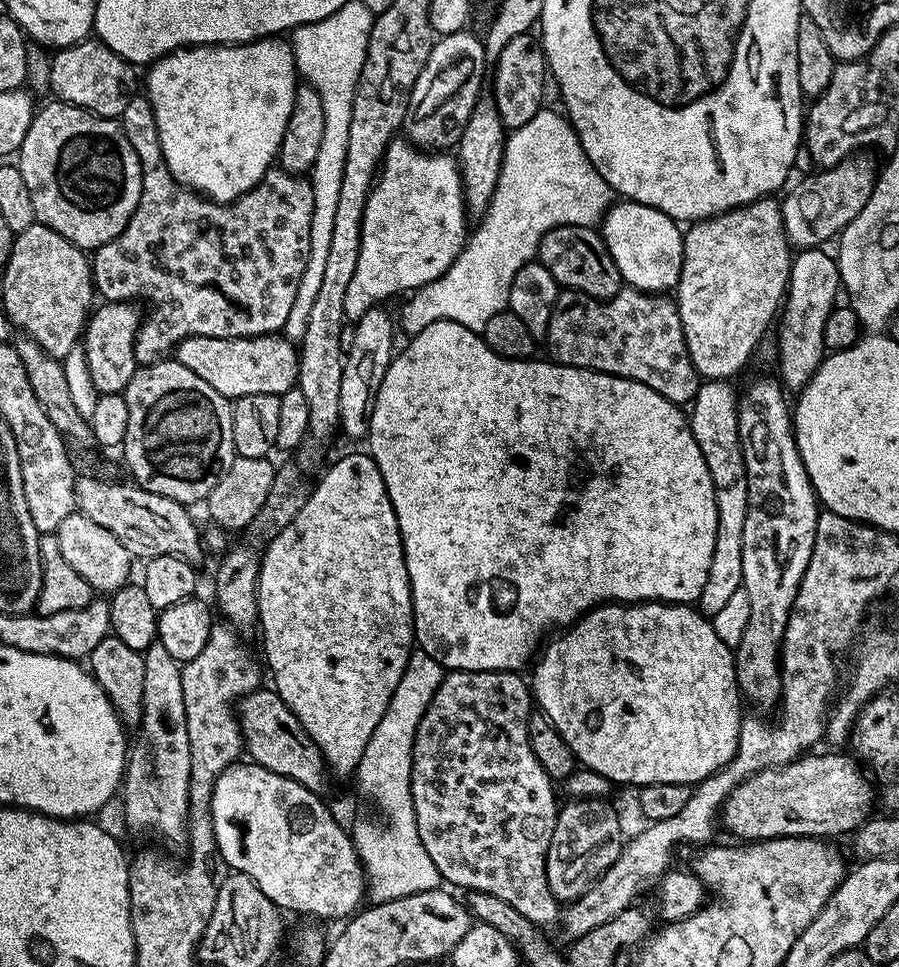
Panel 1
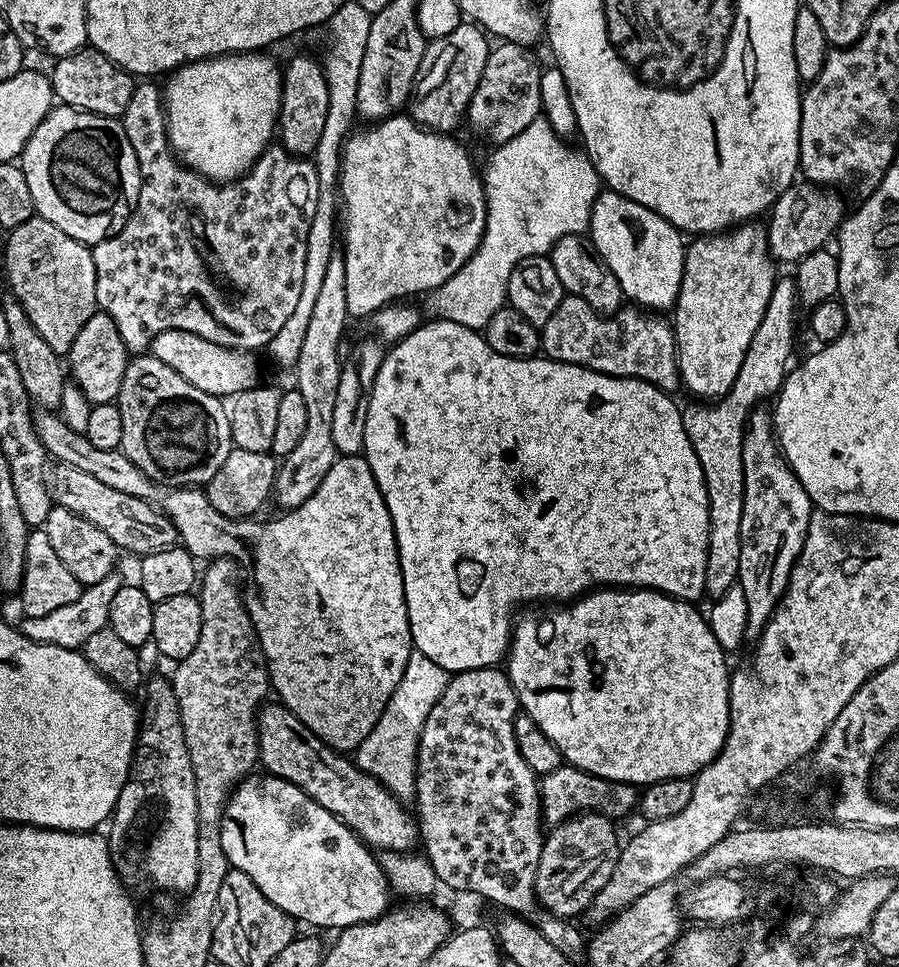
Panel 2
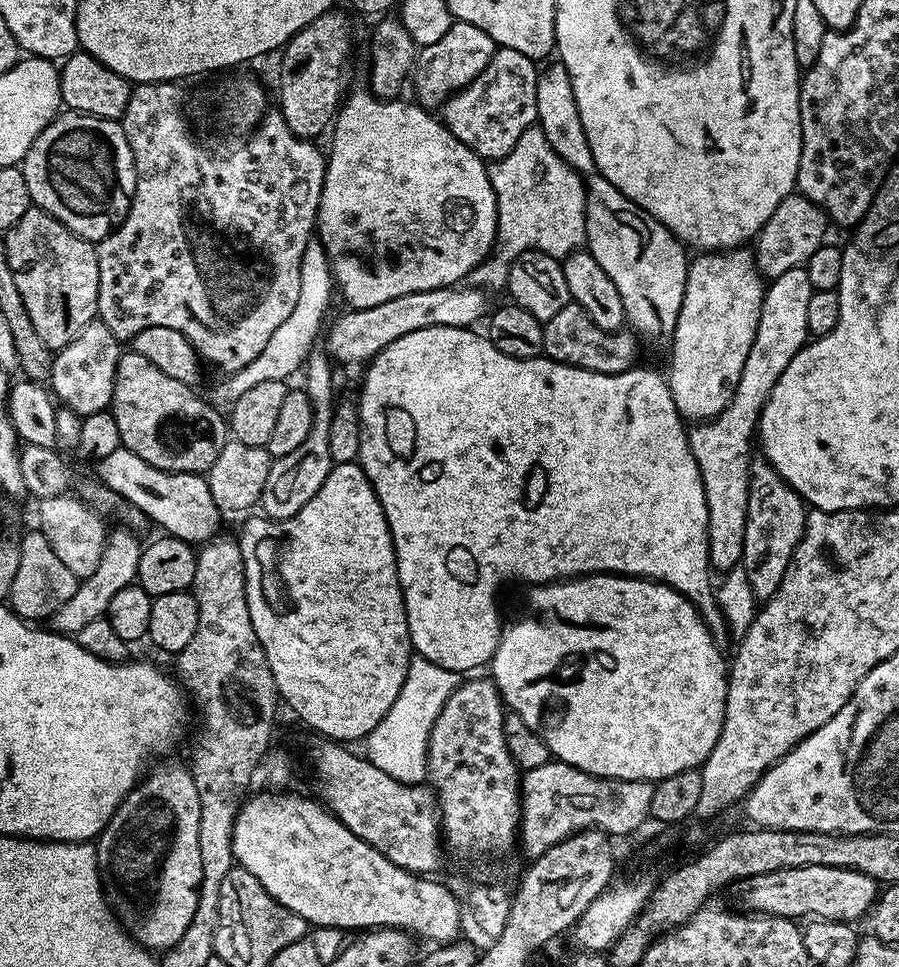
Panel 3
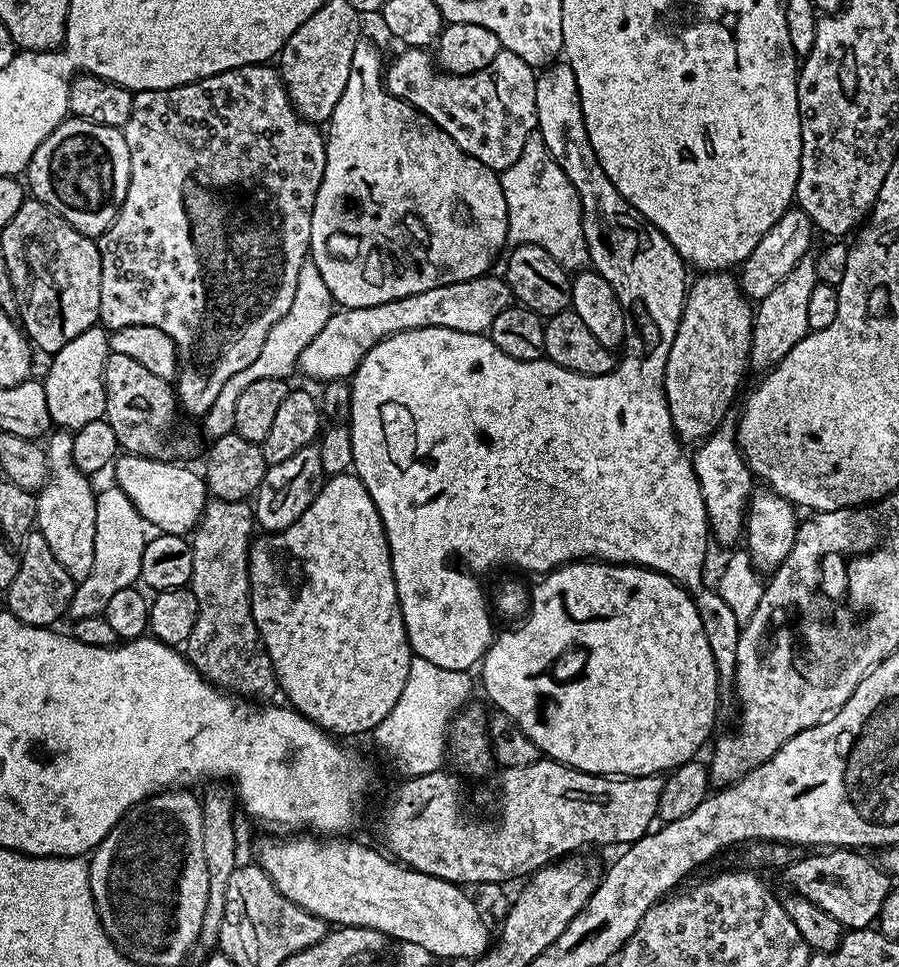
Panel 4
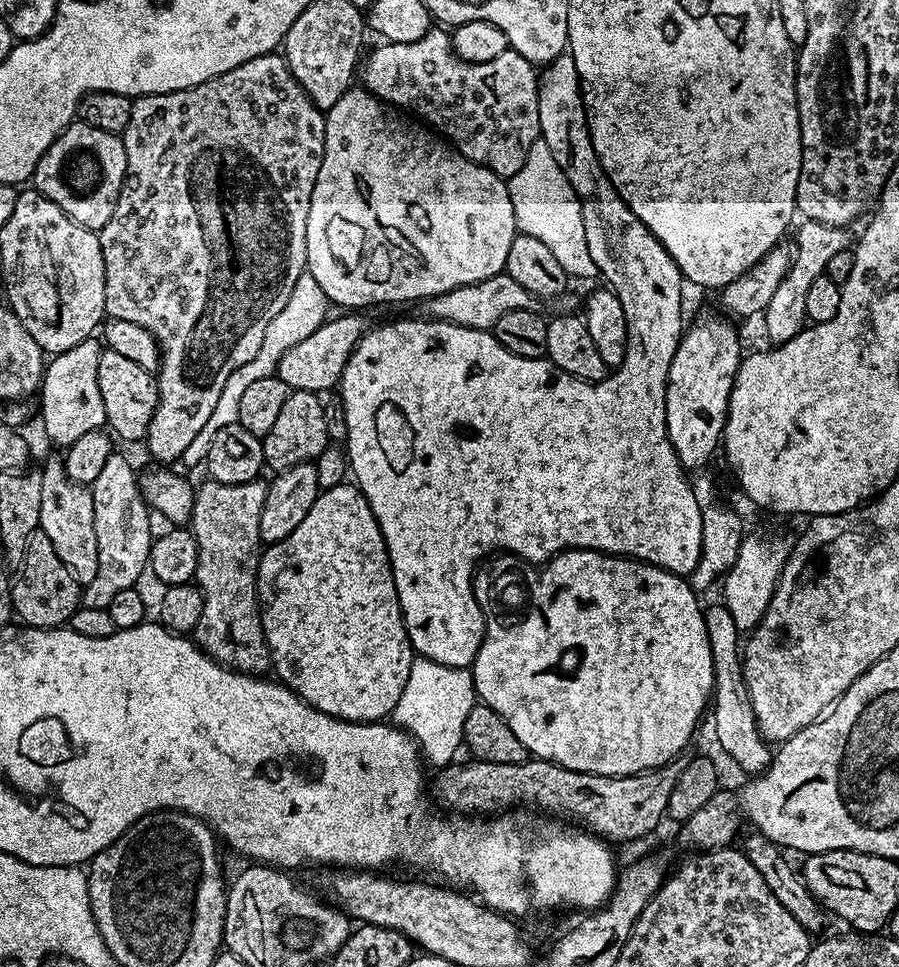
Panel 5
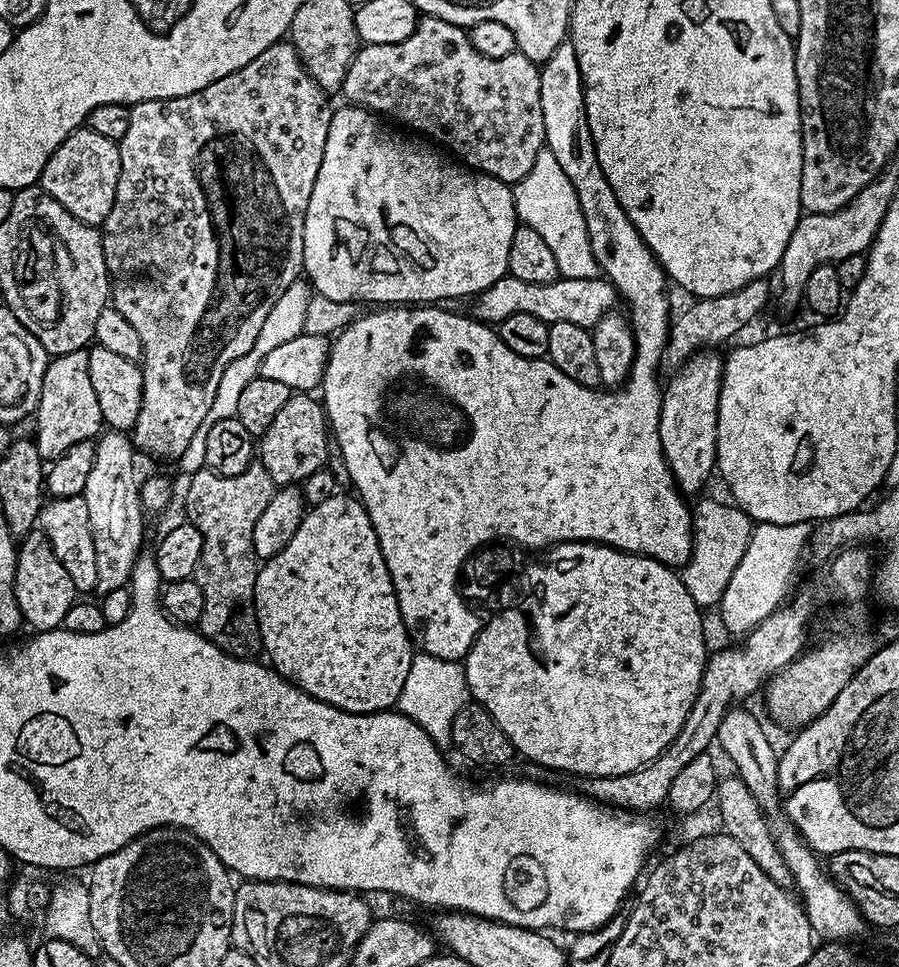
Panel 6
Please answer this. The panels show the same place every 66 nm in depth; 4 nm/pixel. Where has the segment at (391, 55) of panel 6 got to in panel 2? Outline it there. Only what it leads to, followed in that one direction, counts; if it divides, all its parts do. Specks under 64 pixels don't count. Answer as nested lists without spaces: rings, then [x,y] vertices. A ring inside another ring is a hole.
[[[500,42],[489,51],[486,70],[482,70],[482,78],[478,82],[478,90],[474,90],[474,98],[470,98],[466,113],[466,124],[469,124],[480,136],[489,140],[489,145],[495,146],[510,142],[514,134],[519,134],[530,126],[542,112],[540,106],[540,73],[541,65],[536,65],[536,60],[531,56],[529,49],[523,44],[509,44]]]

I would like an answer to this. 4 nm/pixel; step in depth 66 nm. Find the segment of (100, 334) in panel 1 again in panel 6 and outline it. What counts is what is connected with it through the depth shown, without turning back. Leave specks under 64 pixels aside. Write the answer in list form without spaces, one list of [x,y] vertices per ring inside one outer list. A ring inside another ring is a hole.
[[[87,351],[62,354],[49,359],[48,369],[42,378],[42,394],[34,413],[36,433],[34,439],[41,460],[57,460],[70,446],[83,440],[92,440],[102,432],[104,419],[98,406],[98,394],[90,382],[90,362]]]

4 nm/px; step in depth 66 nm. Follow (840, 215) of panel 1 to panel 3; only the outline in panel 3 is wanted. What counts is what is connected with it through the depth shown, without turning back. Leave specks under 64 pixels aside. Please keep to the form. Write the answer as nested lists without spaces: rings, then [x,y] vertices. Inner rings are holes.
[[[793,194],[778,202],[778,210],[770,214],[766,226],[762,226],[759,236],[754,241],[756,269],[769,281],[807,264],[808,259],[825,243],[830,221],[824,211],[805,196]]]

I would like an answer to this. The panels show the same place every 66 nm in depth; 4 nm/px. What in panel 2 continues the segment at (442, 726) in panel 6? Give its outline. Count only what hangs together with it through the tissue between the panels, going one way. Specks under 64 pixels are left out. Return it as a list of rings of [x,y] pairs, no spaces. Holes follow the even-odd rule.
[[[413,651],[406,662],[406,670],[402,670],[402,682],[394,690],[386,710],[382,710],[382,718],[378,718],[374,730],[366,734],[354,753],[356,765],[390,789],[401,802],[415,797],[416,751],[420,745],[420,731],[426,718],[430,718],[434,702],[442,698],[442,690],[446,690],[449,679],[450,673],[438,666],[438,662],[430,662],[426,654]]]

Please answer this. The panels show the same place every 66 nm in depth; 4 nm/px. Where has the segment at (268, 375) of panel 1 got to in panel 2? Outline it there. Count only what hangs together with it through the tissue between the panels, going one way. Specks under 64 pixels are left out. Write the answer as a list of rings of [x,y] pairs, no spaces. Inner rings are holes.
[[[162,330],[152,339],[150,345],[151,355],[158,358],[158,362],[166,362],[170,370],[175,370],[186,378],[186,382],[198,386],[198,390],[206,390],[206,394],[218,396],[221,398],[231,398],[236,396],[242,390],[250,390],[261,383],[260,368],[256,365],[256,356],[250,352],[242,352],[239,348],[223,348],[206,338],[198,338],[198,334],[190,334],[190,330]]]

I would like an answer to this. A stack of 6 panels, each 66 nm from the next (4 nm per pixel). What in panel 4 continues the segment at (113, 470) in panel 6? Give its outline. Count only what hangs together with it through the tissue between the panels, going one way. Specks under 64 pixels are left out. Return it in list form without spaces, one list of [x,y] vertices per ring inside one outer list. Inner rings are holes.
[[[109,486],[109,488],[99,489],[96,492],[96,538],[94,540],[94,562],[96,566],[86,579],[77,583],[67,611],[67,615],[72,620],[101,615],[106,610],[110,598],[114,594],[118,594],[118,590],[133,587],[140,580],[142,554],[146,543],[144,528],[146,529],[146,522],[138,514],[134,502],[130,502],[130,498],[126,498],[126,494],[122,494],[120,488]]]

